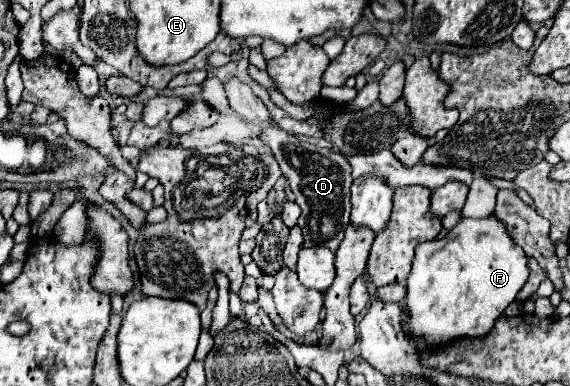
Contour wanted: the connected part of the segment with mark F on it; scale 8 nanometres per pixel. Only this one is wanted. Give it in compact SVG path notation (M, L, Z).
M494 215L486 219L462 219L446 239L420 243L408 275L408 293L404 299L404 311L408 315L406 329L414 337L416 347L420 351L434 351L444 347L444 343L454 343L454 339L484 339L494 327L494 321L524 287L528 279L526 261L528 257L524 251L514 245L506 227Z

